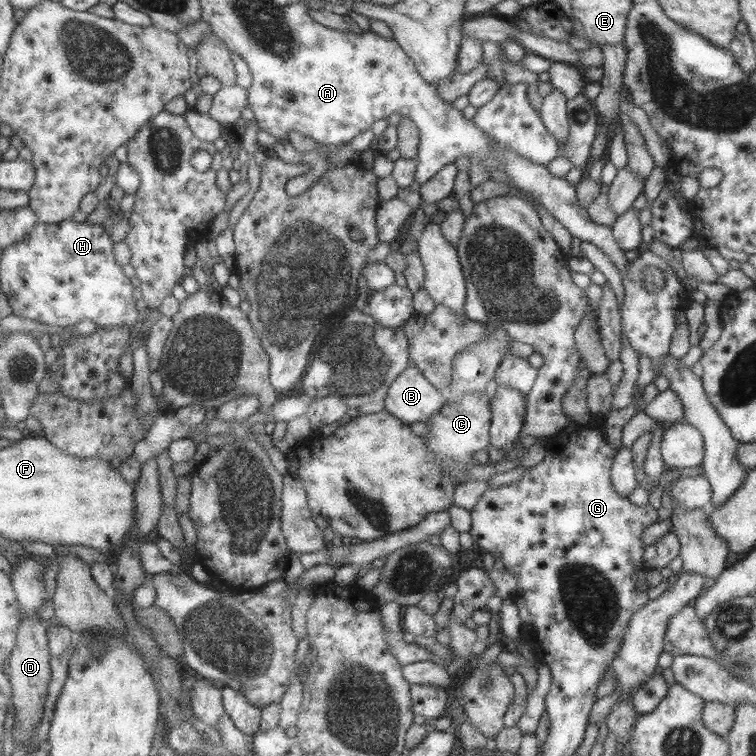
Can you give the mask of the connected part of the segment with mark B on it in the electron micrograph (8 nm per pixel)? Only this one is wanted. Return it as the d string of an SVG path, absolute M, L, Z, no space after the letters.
M411 360L406 372L391 385L386 405L387 411L409 425L427 422L444 403L445 393L431 386L426 375Z

